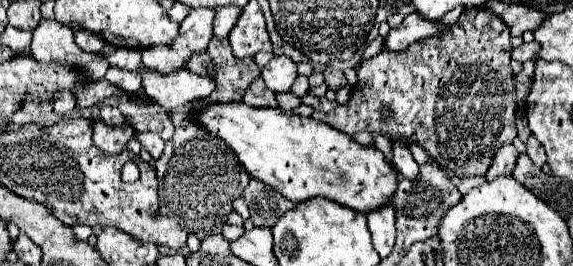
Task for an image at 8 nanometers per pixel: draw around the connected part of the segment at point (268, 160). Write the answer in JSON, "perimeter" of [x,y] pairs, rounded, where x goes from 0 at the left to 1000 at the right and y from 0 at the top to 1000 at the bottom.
{"perimeter":[[[403,383],[361,398],[344,429],[344,459],[393,526],[442,669],[476,699],[511,759],[564,737],[644,805],[658,774],[679,767],[693,714],[693,632],[654,549],[630,549],[613,511],[546,444]]]}

